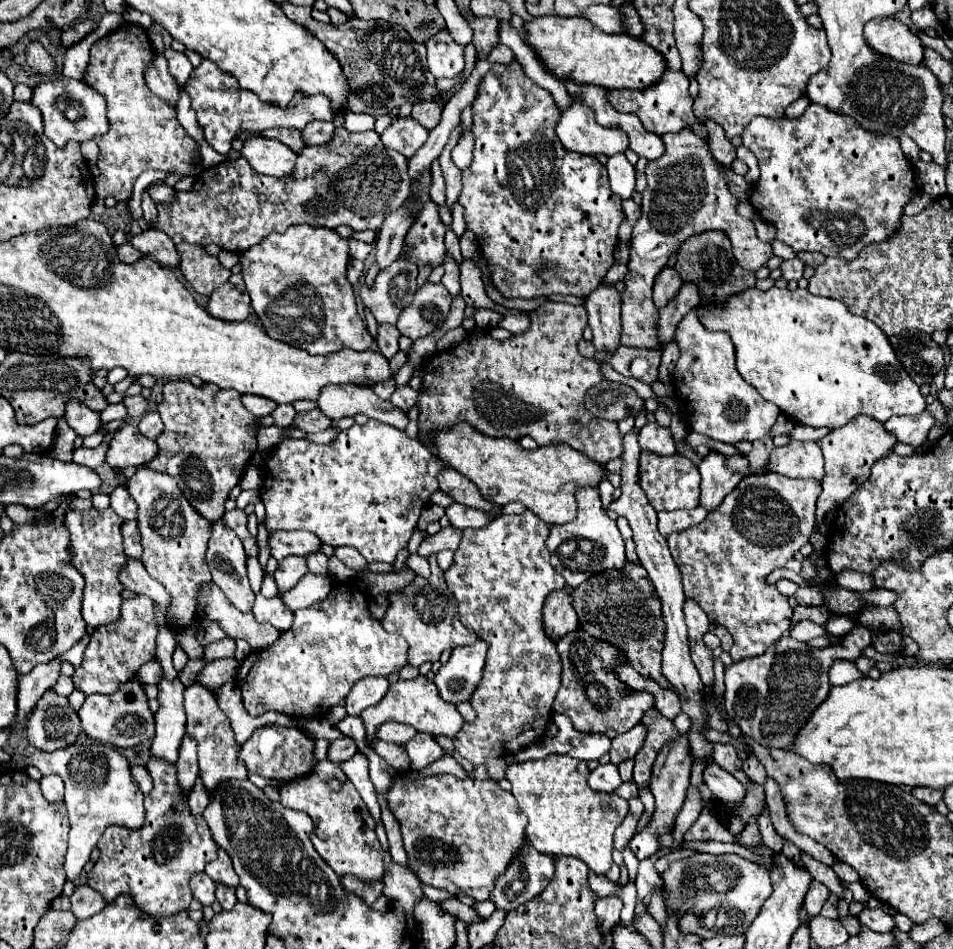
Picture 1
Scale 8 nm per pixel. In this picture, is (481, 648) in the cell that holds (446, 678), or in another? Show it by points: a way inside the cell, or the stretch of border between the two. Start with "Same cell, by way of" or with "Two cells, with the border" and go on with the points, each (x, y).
Same cell, by way of (465, 661)

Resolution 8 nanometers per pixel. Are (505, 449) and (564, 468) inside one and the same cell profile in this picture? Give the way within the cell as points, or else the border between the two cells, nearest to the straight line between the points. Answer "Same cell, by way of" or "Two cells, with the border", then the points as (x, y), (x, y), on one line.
Same cell, by way of (548, 479)

